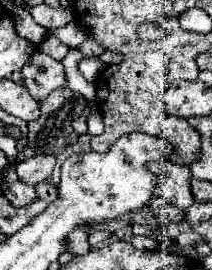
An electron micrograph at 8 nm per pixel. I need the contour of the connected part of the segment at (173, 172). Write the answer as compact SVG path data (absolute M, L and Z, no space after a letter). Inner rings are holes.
M157 161L149 163L151 171L159 173L159 185L155 187L155 193L163 199L167 199L173 207L179 211L187 211L193 205L193 193L189 187L191 171L187 165L179 165L173 161Z

